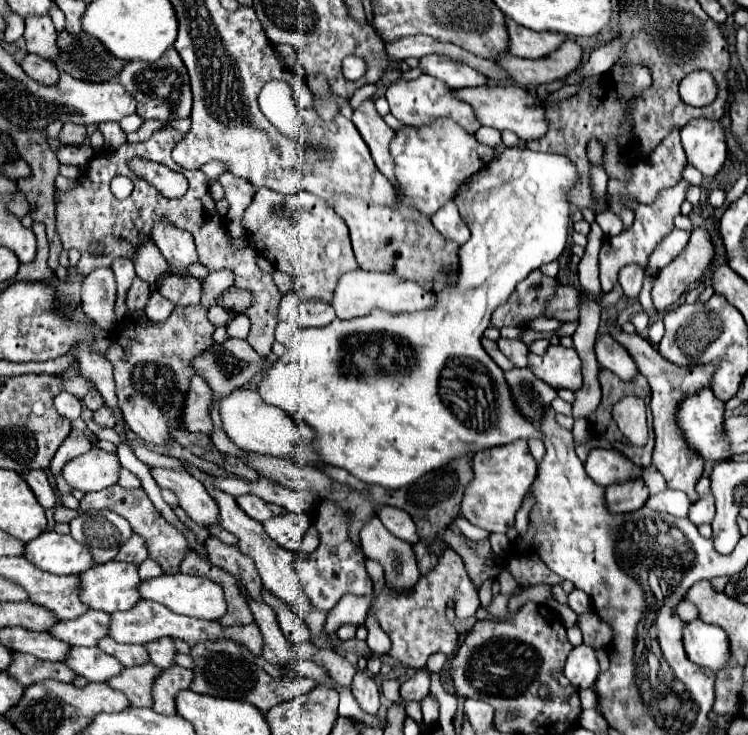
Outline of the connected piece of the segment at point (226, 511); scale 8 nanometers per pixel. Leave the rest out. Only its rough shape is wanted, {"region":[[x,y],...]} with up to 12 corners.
{"region":[[190,473],[220,507],[220,525],[240,539],[264,589],[302,619],[310,605],[294,553],[264,533],[262,523],[216,489],[206,473]]}

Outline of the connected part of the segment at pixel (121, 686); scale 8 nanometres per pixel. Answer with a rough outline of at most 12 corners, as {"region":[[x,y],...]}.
{"region":[[152,663],[124,667],[108,685],[132,707],[152,705]]}

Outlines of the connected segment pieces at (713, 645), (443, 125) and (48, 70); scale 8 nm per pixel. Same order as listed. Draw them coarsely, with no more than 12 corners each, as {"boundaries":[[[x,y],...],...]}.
{"boundaries":[[[694,619],[684,649],[718,673],[730,659],[726,633]],[[454,121],[404,127],[400,195],[434,215],[494,159]],[[30,55],[22,67],[34,81],[54,85],[58,71],[50,61]]]}

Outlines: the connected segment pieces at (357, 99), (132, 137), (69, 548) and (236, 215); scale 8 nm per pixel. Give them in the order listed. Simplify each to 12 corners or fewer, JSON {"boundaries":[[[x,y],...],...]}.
{"boundaries":[[[364,85],[350,99],[352,109],[358,109],[364,99],[376,91],[374,85]],[[148,119],[138,131],[128,133],[128,143],[148,141],[162,127],[160,121]],[[44,531],[24,545],[42,571],[78,575],[96,563],[70,535]],[[232,173],[218,175],[224,187],[230,231],[244,237],[240,217],[256,189]]]}

